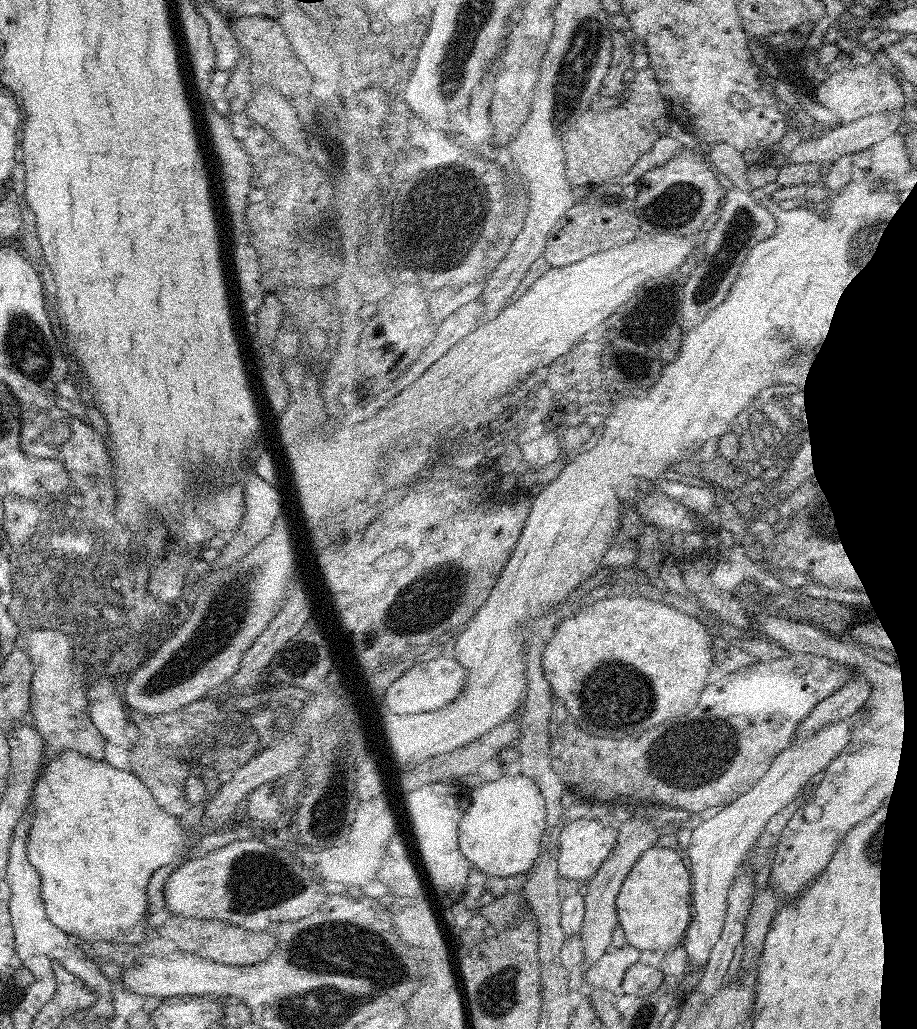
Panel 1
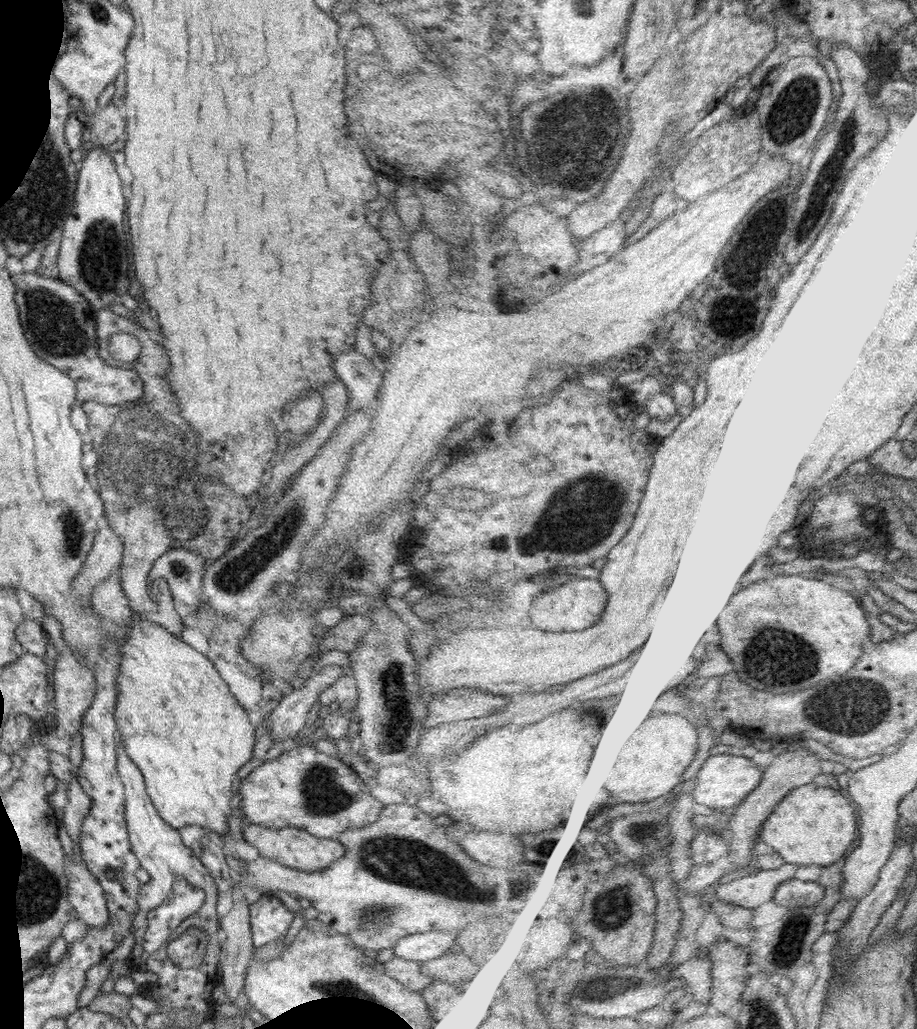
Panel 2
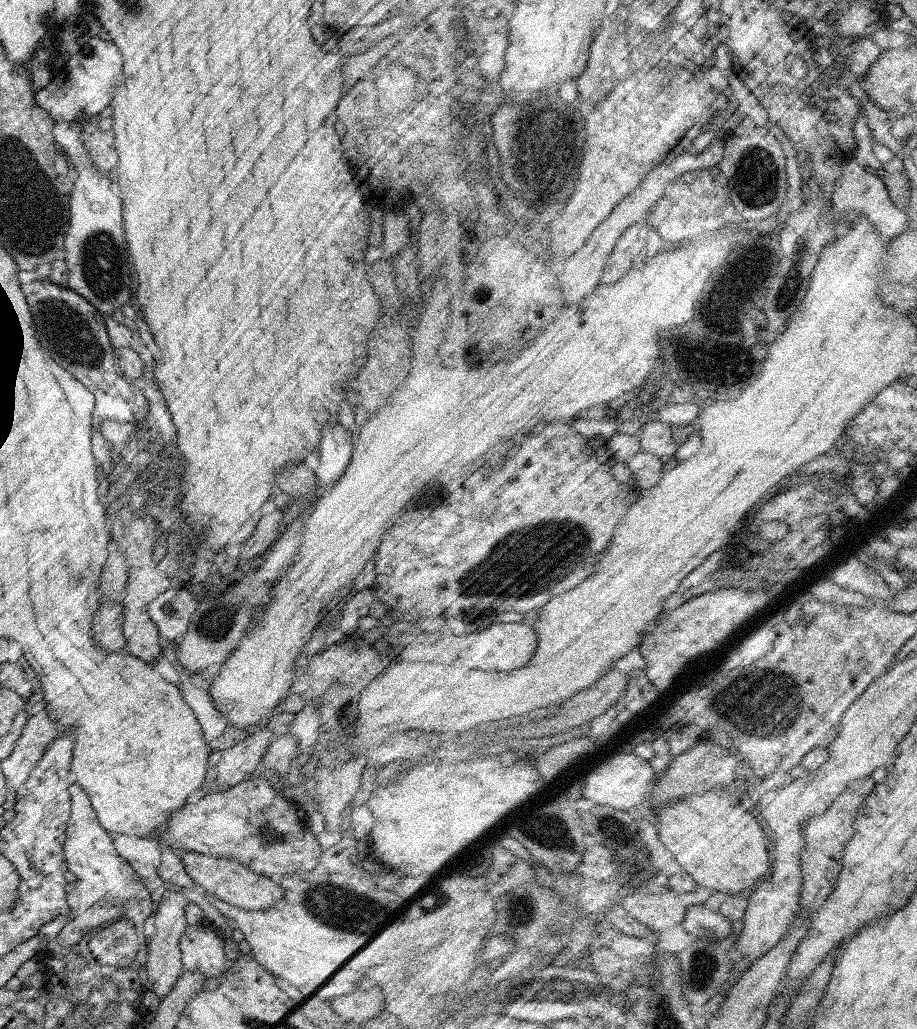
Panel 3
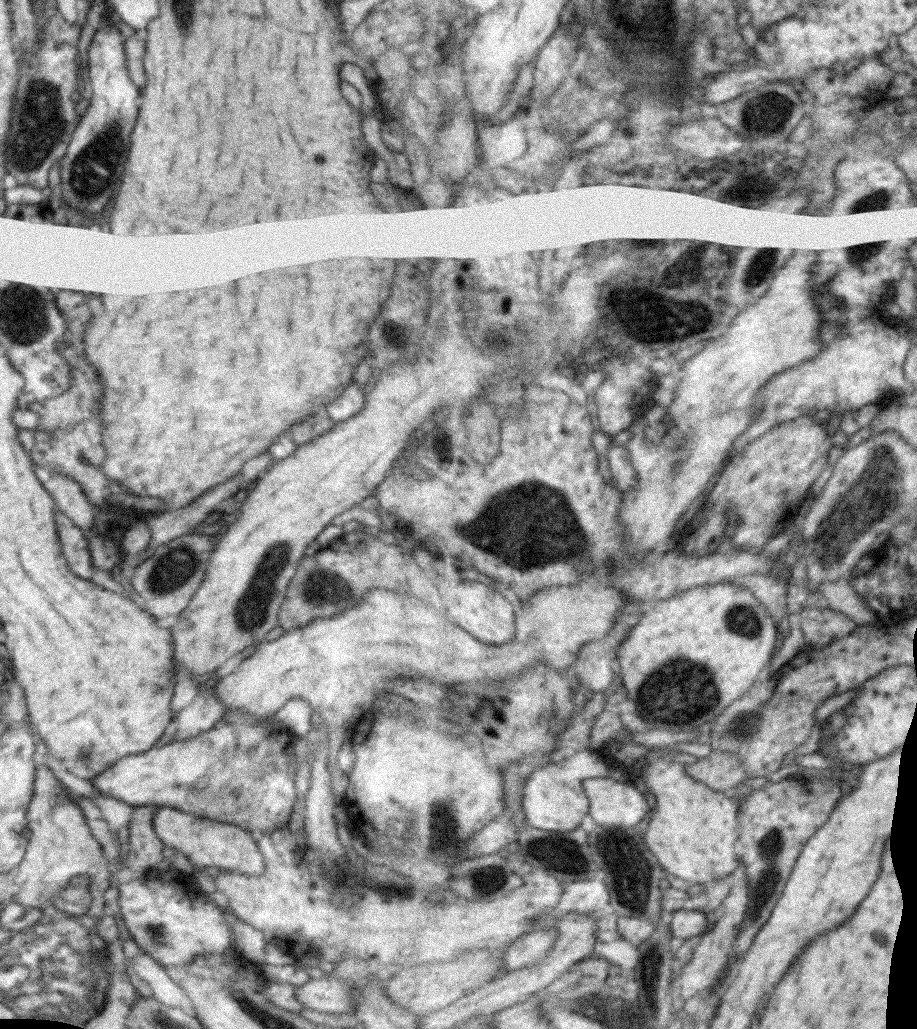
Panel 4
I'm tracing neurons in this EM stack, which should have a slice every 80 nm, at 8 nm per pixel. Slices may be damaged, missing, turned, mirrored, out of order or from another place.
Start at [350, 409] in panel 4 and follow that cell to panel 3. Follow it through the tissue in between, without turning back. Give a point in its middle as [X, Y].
[336, 447]

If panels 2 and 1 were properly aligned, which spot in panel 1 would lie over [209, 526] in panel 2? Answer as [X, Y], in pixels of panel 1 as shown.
[127, 637]

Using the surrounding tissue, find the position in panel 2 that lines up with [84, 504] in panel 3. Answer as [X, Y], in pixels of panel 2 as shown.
[71, 478]

